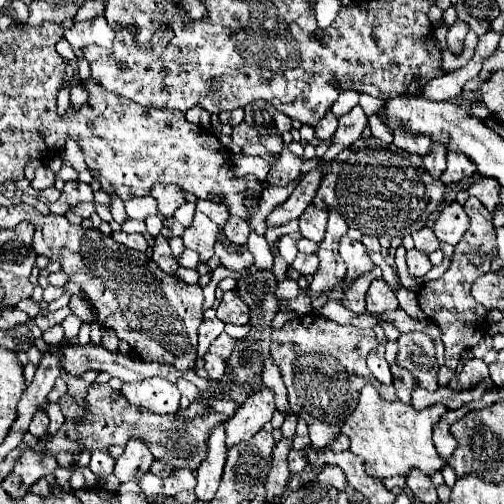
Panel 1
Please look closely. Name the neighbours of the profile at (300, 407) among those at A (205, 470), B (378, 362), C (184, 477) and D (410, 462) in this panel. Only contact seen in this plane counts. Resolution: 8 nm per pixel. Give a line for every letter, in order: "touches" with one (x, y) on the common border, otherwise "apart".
A: apart
B: touches (370, 369)
C: apart
D: touches (359, 396)

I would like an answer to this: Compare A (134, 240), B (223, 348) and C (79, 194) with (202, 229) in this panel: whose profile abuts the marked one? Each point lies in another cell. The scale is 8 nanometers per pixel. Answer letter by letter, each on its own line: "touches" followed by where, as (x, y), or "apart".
A: apart
B: apart
C: apart

